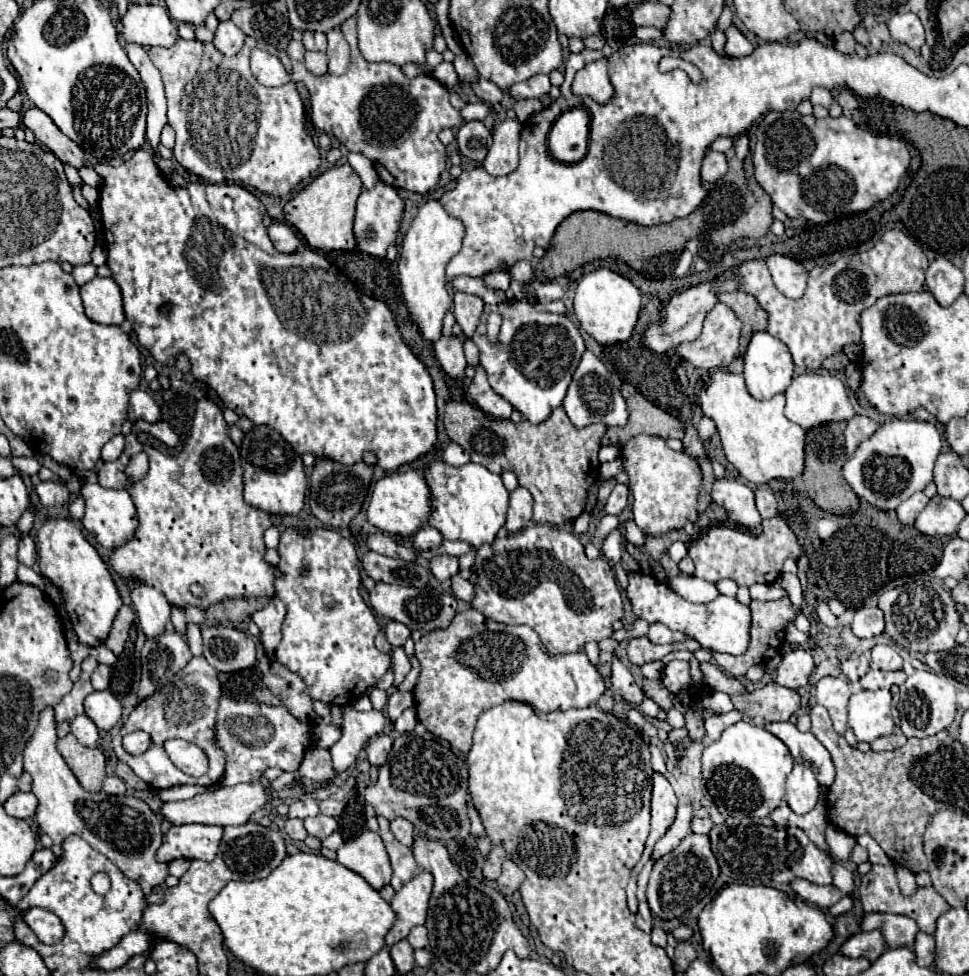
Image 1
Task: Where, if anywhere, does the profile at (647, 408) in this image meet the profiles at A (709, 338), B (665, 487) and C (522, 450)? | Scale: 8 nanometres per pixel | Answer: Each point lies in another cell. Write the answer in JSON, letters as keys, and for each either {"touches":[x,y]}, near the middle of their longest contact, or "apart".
{"A":"apart","B":{"touches":[645,434]},"C":{"touches":[602,436]}}

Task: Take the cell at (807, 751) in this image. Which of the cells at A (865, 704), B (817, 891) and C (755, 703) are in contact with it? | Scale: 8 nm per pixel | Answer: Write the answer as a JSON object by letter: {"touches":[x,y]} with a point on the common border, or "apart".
{"A":"apart","B":"apart","C":{"touches":[776,721]}}

